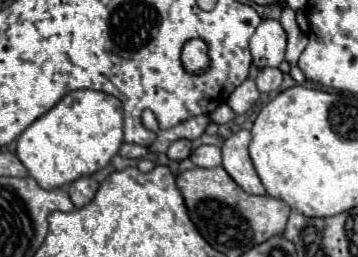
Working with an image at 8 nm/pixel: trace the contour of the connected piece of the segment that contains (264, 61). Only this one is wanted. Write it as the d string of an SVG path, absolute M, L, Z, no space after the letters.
M264 19L250 39L252 65L256 65L258 69L278 67L284 61L284 51L286 31L276 19Z

